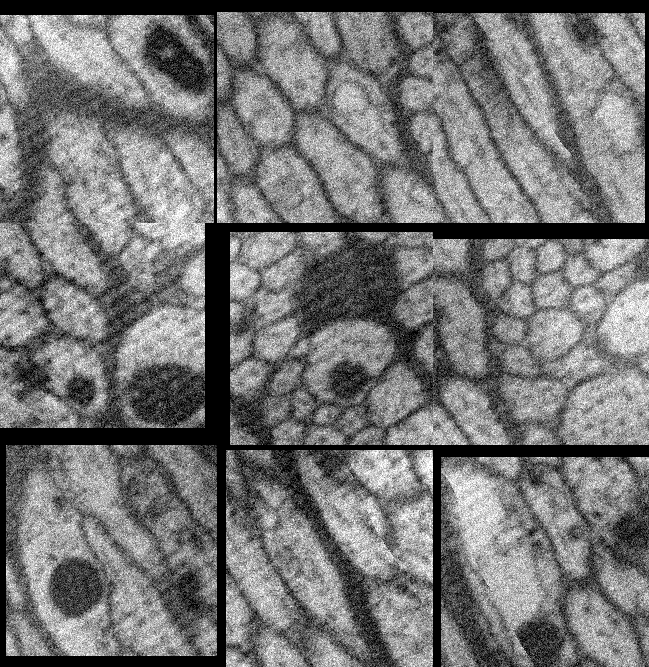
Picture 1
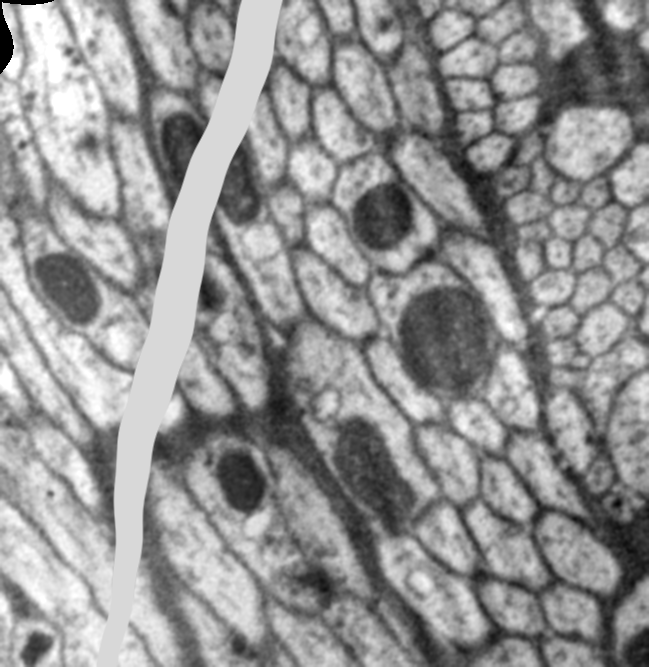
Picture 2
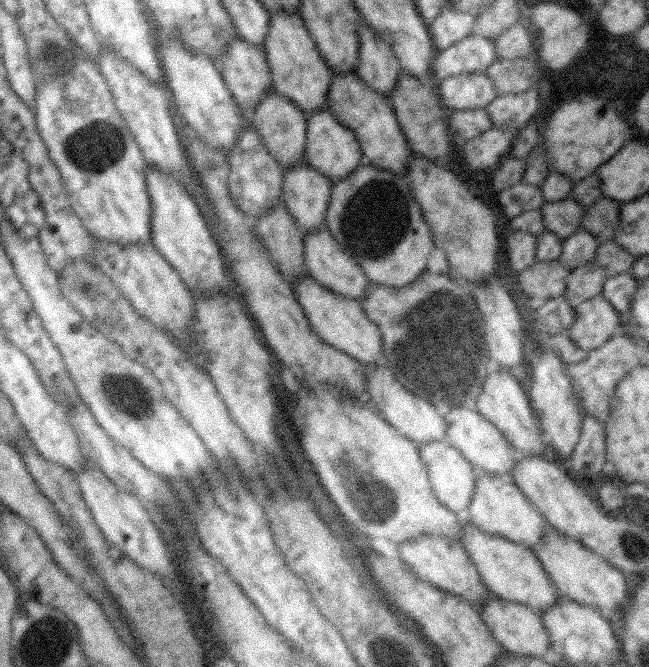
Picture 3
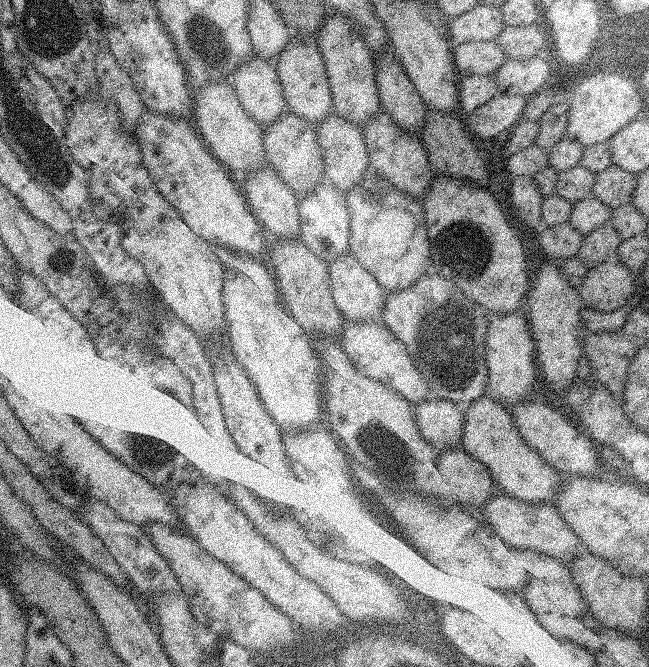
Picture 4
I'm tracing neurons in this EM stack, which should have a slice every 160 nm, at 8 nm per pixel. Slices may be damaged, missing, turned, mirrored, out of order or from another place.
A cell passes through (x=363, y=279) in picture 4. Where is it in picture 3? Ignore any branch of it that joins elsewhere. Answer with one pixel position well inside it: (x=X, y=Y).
(x=332, y=268)

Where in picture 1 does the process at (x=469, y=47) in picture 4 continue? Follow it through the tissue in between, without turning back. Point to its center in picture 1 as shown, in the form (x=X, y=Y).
(x=417, y=95)

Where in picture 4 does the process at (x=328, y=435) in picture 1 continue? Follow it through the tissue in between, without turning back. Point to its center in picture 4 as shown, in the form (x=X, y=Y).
(x=576, y=184)

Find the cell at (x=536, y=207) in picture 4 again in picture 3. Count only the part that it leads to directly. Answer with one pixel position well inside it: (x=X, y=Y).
(x=522, y=249)

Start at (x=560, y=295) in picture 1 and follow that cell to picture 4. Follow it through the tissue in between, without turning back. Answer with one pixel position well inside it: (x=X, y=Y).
(x=601, y=246)

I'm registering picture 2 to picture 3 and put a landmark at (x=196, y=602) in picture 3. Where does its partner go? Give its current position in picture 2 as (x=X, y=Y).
(x=212, y=605)

